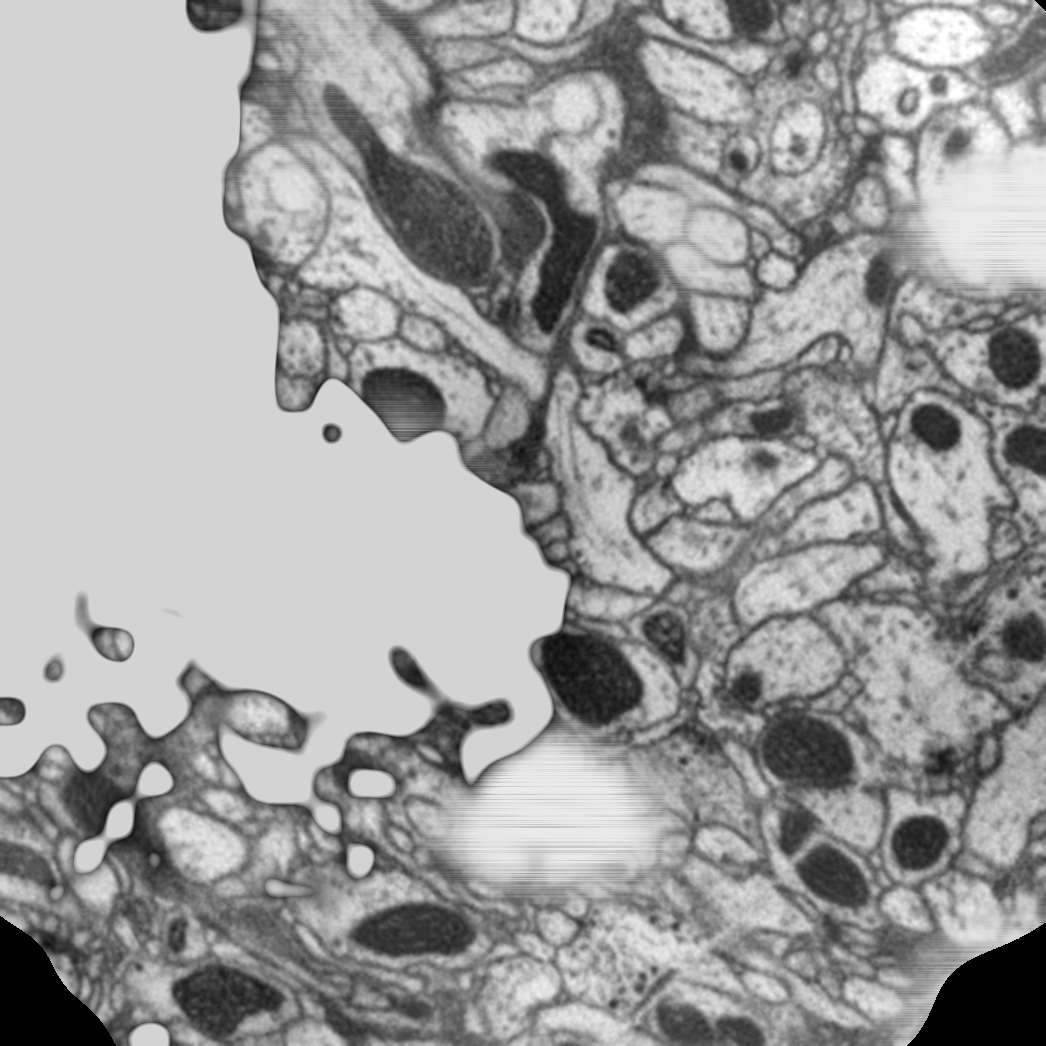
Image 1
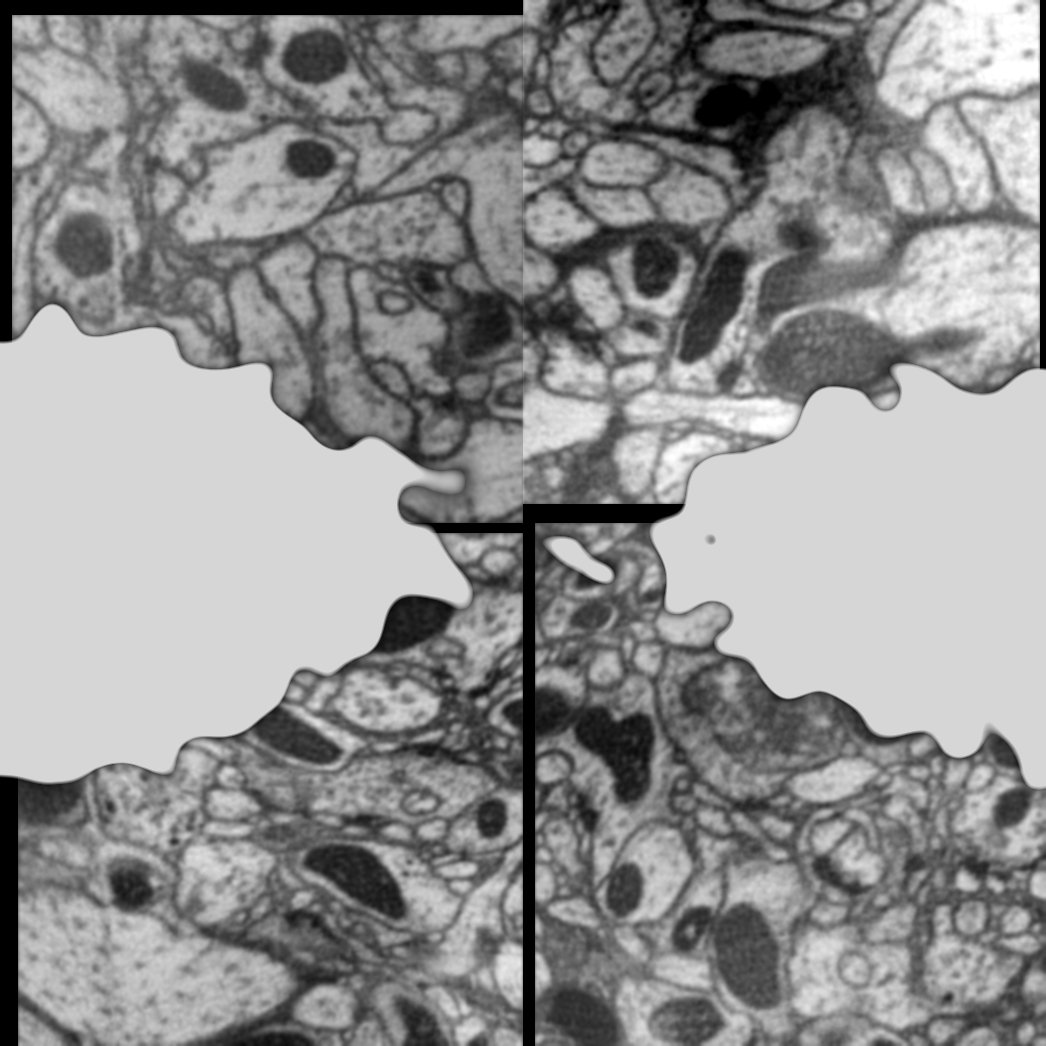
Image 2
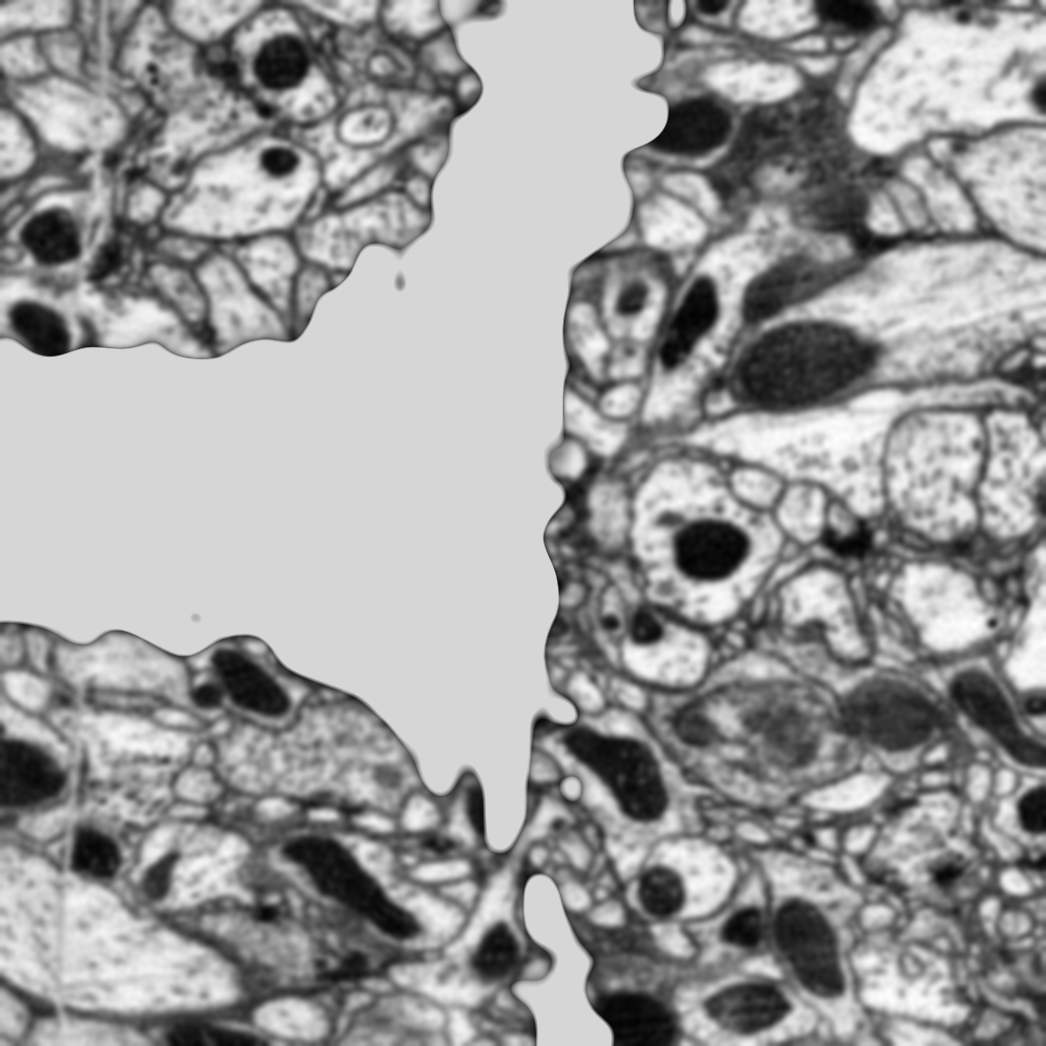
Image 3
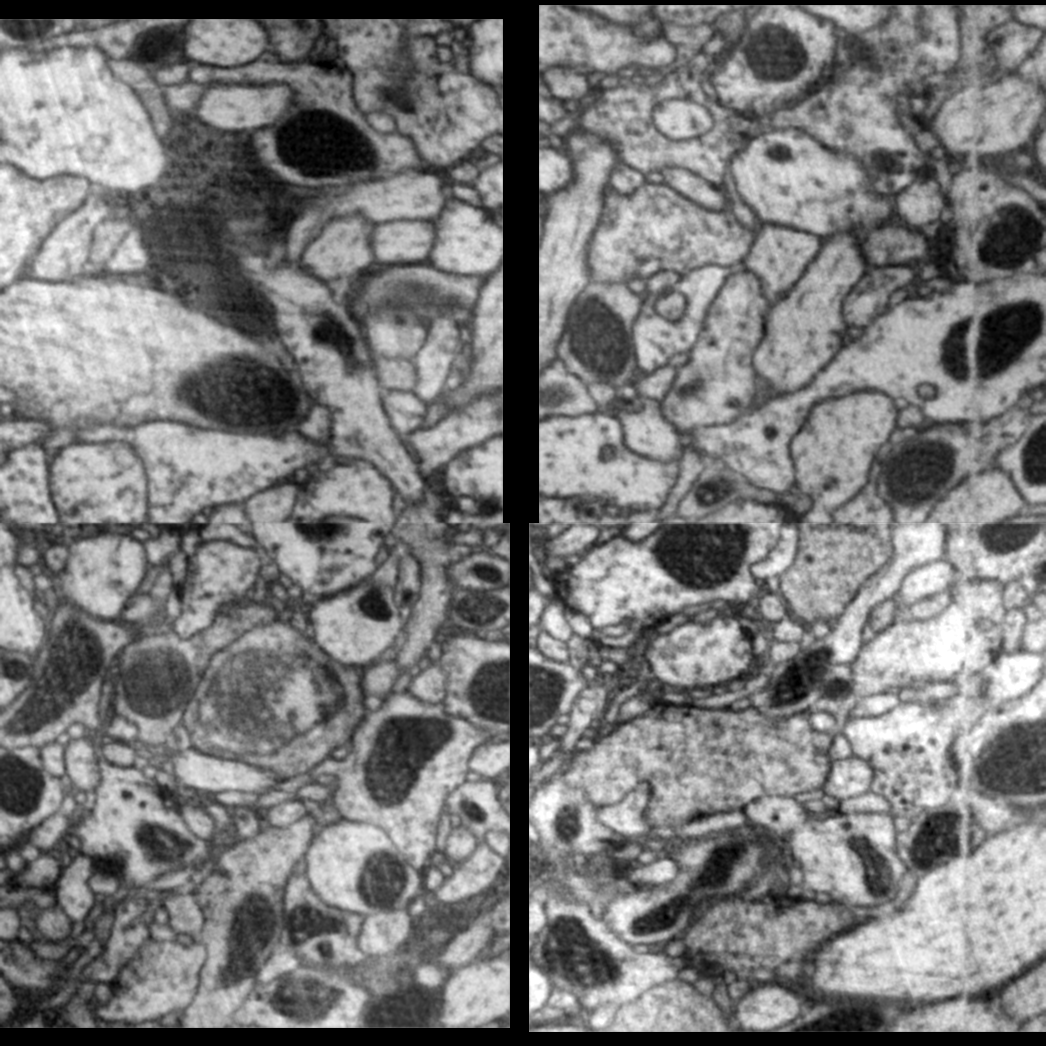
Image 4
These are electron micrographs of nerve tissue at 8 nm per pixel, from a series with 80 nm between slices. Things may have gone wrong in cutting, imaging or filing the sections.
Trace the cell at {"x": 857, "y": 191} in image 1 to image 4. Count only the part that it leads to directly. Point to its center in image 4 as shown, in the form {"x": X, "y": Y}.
{"x": 564, "y": 84}

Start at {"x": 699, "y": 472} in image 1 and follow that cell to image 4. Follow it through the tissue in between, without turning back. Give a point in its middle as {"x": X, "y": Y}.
{"x": 654, "y": 340}

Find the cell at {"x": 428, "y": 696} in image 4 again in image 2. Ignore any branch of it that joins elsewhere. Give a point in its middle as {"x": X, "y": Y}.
{"x": 605, "y": 668}

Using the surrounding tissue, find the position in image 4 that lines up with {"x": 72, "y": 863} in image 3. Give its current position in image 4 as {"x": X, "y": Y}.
{"x": 959, "y": 850}

